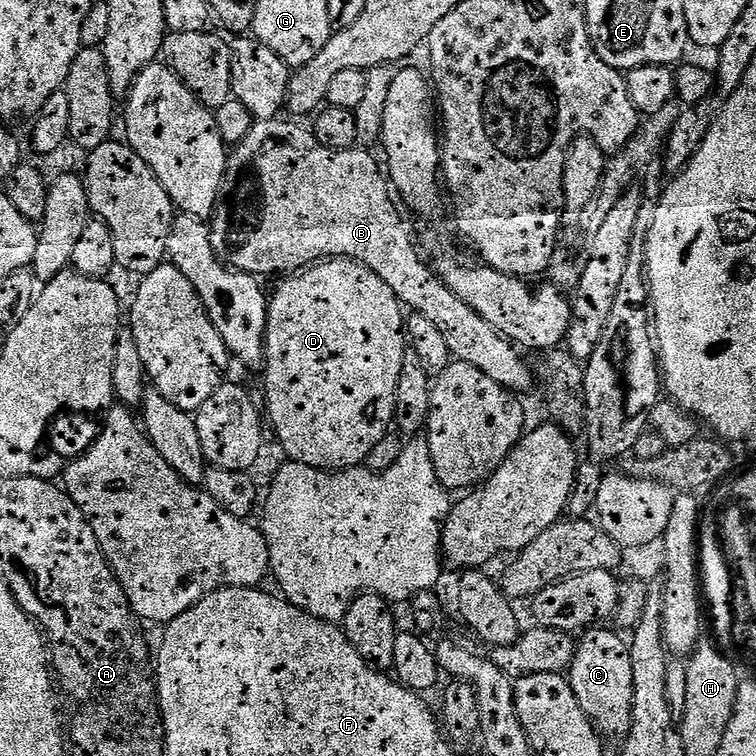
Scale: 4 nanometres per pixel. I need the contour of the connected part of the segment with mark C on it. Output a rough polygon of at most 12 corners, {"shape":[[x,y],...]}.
{"shape":[[593,626],[566,679],[592,727],[627,736],[634,673],[625,637]]}

